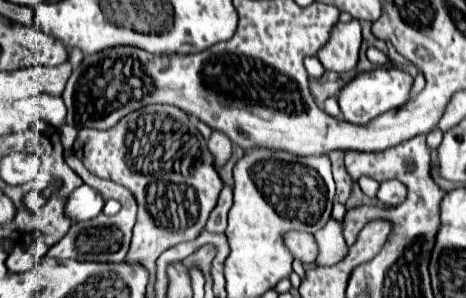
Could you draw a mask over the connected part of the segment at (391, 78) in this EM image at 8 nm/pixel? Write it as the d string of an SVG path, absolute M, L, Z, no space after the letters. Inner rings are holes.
M377 67L373 71L363 71L357 73L355 79L351 79L349 83L345 83L339 91L339 107L343 117L349 123L357 123L357 125L365 125L371 119L375 119L377 115L401 107L405 101L409 101L409 89L413 85L413 77L409 73L405 73L399 67Z

